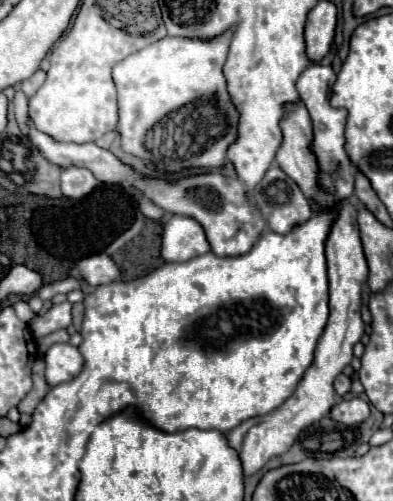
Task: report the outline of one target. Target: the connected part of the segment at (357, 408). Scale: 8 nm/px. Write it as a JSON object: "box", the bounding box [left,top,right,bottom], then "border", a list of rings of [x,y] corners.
{"box":[331,397,369,425],"border":[[[353,397],[349,401],[339,401],[337,407],[333,407],[331,417],[337,419],[339,423],[345,423],[345,425],[363,423],[369,417],[369,403],[359,397]]]}

